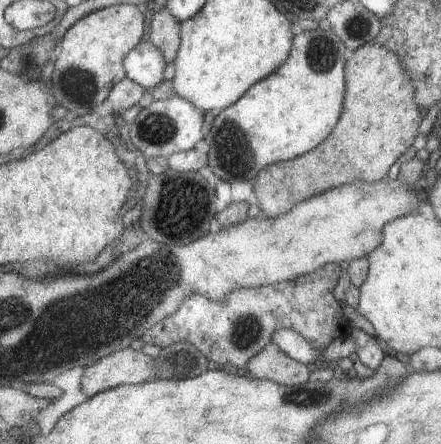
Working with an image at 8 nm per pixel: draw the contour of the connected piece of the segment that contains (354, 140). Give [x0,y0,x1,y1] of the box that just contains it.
[252,42,423,217]

